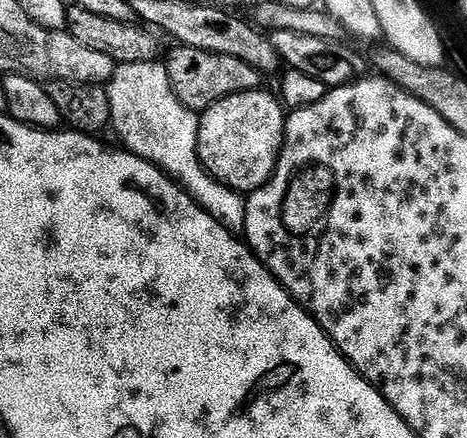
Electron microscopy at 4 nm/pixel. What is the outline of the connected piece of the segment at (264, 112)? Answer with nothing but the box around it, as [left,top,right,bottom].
[198,89,286,195]

